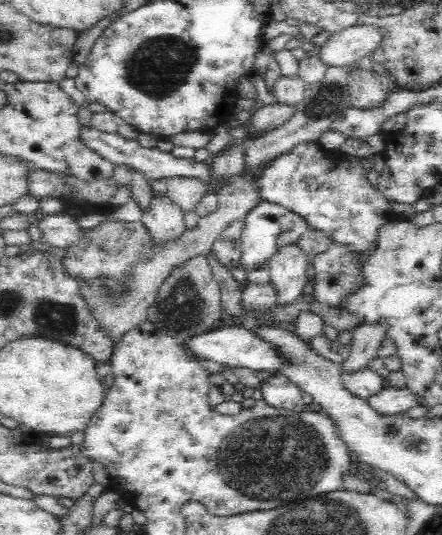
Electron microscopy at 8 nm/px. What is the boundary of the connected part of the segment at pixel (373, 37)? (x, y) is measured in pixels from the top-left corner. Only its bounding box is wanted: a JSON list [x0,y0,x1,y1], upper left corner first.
[322,24,385,67]

